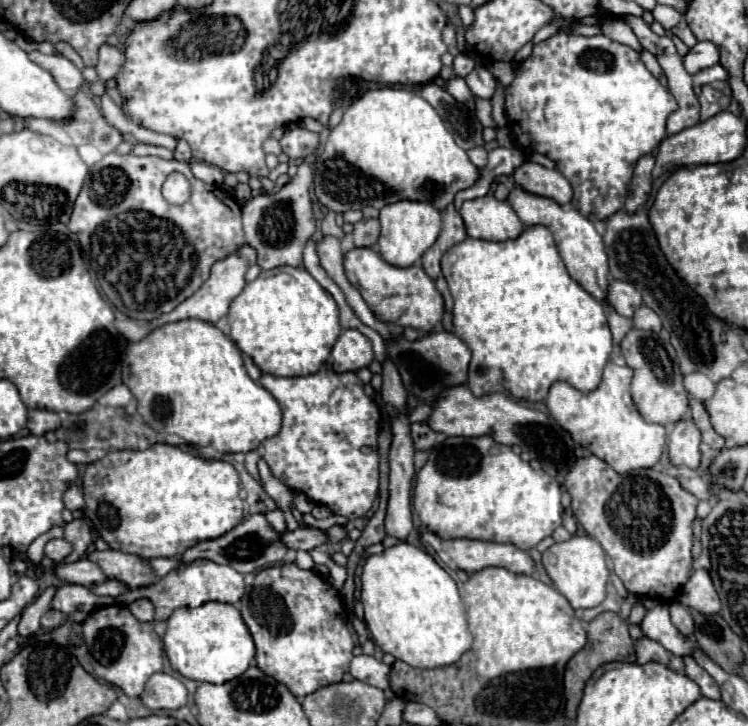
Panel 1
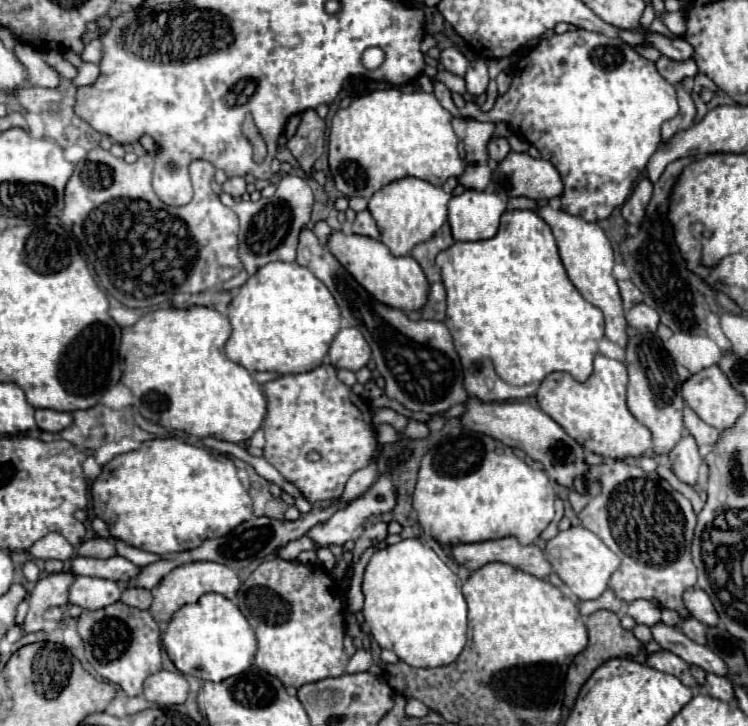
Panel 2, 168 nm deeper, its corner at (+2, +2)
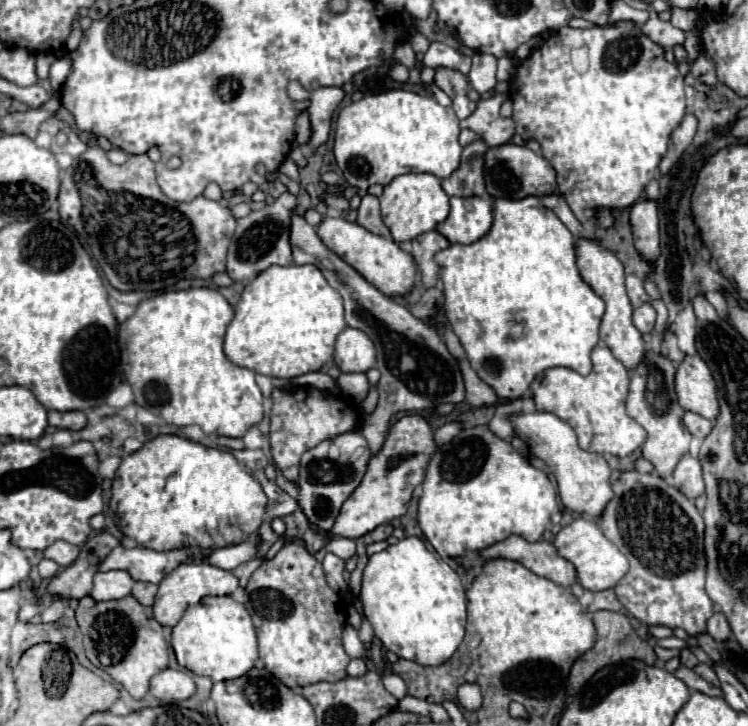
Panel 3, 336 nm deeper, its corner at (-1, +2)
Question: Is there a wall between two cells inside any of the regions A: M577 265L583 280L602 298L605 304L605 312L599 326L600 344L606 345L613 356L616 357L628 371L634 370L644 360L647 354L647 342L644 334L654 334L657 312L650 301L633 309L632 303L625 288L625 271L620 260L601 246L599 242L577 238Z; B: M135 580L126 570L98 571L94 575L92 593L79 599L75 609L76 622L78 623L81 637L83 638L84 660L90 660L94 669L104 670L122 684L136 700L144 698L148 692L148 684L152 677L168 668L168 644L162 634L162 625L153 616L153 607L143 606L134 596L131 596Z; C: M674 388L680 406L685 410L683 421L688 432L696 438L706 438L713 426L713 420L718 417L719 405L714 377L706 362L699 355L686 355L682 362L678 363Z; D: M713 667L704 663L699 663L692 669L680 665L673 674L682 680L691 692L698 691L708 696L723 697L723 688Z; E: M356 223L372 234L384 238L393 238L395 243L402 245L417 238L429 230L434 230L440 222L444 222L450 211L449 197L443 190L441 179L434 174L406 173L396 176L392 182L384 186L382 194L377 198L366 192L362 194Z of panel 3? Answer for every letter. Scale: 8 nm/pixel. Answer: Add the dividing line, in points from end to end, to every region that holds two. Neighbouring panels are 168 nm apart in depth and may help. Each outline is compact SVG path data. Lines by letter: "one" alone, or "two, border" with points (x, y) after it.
A: two, border (633, 309), (633, 325), (643, 334)
B: two, border (89, 595), (99, 600), (118, 599), (125, 595), (130, 595)
C: two, border (685, 411), (694, 411), (712, 421)
D: two, border (690, 669), (710, 683), (720, 687)
E: two, border (379, 198), (380, 217), (391, 236)

